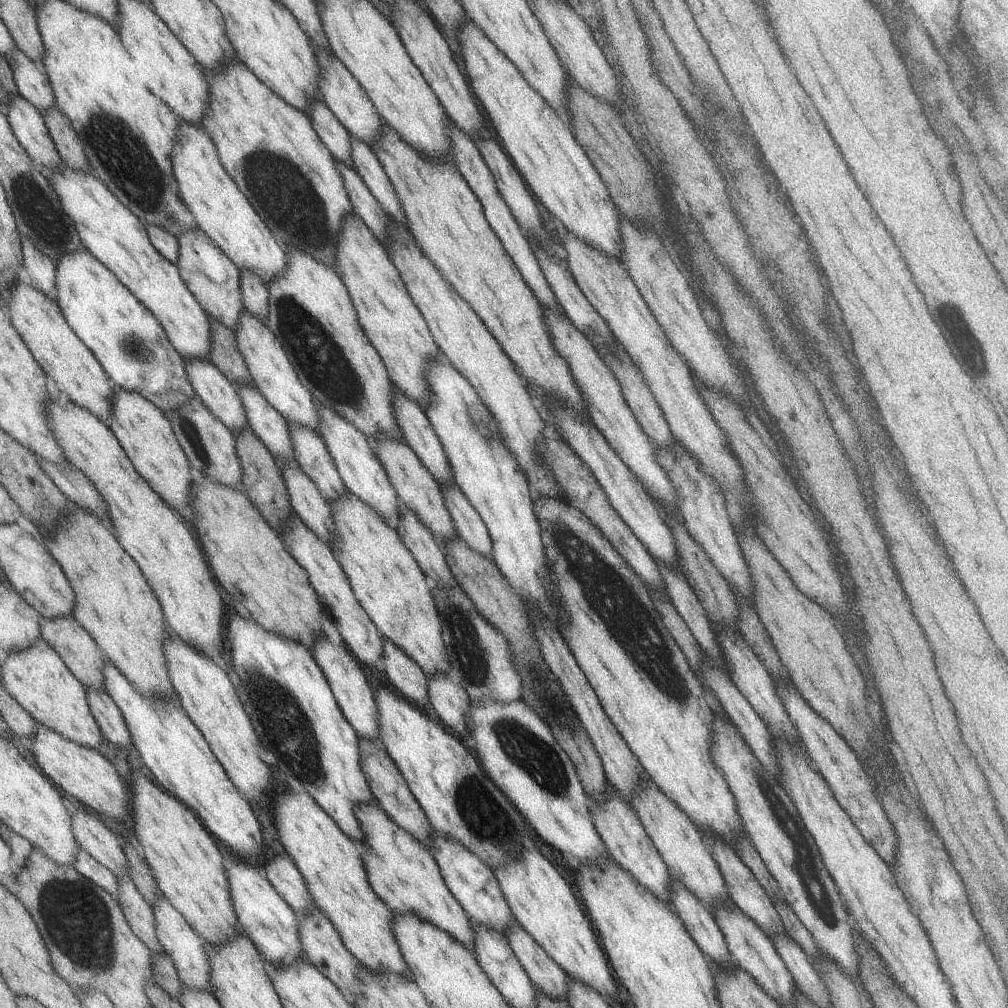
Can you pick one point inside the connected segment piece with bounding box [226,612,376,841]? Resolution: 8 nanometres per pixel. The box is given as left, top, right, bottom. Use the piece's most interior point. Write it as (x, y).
(293, 710)

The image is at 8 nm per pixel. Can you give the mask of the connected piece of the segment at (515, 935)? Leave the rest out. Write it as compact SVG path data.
M512 921L504 935L533 986L549 997L567 1000L567 974L520 923Z

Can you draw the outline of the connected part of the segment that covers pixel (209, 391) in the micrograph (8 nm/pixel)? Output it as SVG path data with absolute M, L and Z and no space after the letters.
M186 359L188 380L204 406L234 434L247 426L246 413L237 388L216 368L215 363L204 359Z

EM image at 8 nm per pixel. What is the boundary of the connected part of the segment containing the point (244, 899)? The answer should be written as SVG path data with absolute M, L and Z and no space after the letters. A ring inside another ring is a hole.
M226 856L225 873L231 894L231 903L236 913L237 924L259 950L268 966L285 967L306 956L301 950L296 913L282 900L264 876L262 867L251 866L246 860L233 861Z

